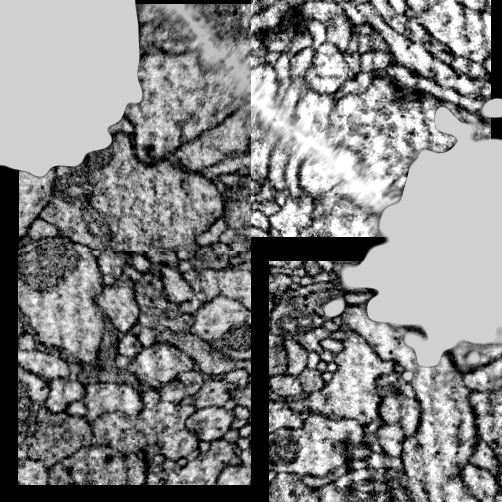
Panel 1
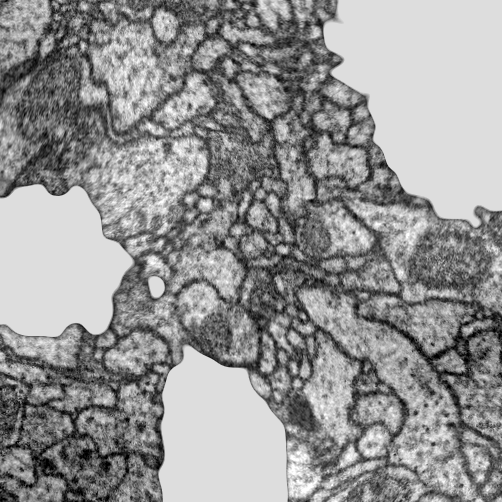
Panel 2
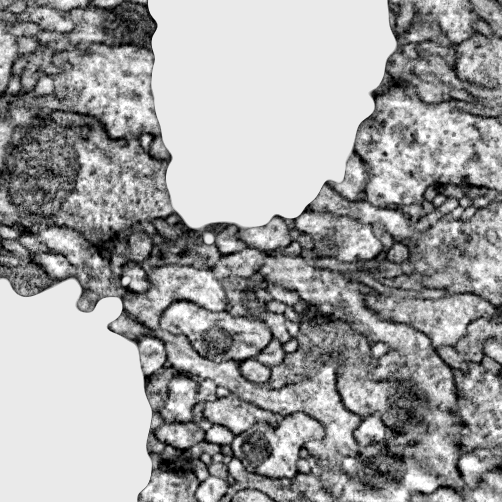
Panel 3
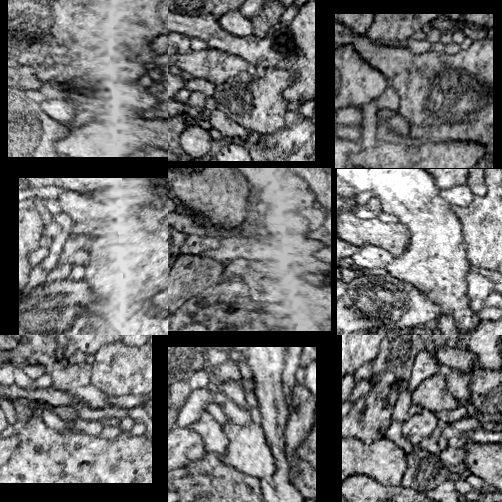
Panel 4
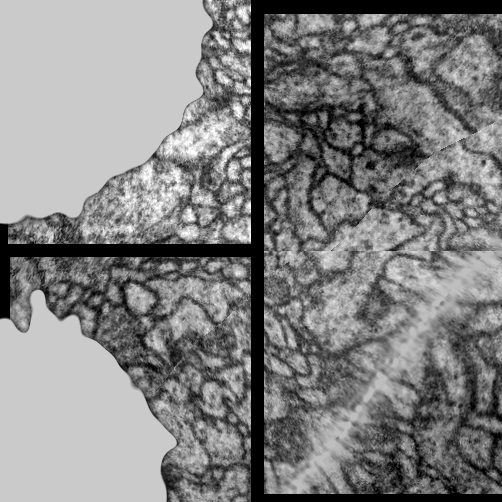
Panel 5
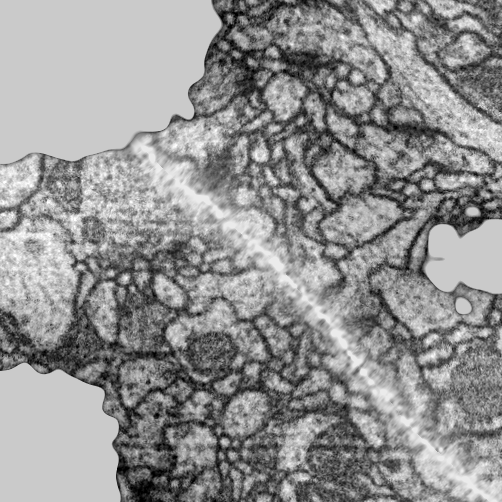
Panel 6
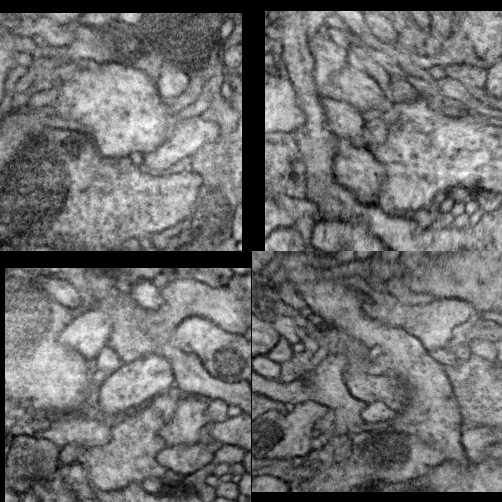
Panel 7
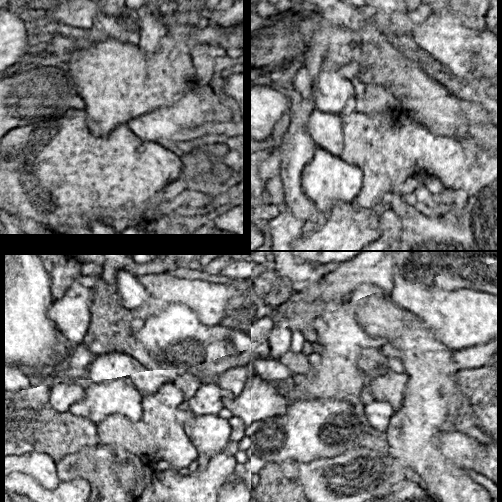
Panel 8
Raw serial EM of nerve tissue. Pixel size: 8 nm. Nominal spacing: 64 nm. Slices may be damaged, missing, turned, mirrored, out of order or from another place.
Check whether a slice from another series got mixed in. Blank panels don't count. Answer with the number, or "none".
none

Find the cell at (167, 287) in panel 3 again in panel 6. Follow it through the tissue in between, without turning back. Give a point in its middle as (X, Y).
(253, 292)

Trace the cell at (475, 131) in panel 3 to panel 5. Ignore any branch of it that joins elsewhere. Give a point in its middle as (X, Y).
(391, 179)

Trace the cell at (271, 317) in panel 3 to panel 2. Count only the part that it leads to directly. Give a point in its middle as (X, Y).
(277, 328)

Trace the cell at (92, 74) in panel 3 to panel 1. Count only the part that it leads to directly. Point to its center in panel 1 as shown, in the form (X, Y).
(169, 102)

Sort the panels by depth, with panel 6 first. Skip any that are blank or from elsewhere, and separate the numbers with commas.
6, 5, 8, 1, 2, 4, 7, 3

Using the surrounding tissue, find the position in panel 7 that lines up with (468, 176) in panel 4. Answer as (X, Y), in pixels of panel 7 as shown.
(451, 340)

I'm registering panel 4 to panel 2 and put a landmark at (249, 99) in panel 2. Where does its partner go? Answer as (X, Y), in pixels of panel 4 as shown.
(236, 455)

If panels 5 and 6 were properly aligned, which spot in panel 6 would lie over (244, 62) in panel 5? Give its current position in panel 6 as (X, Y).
(262, 37)

